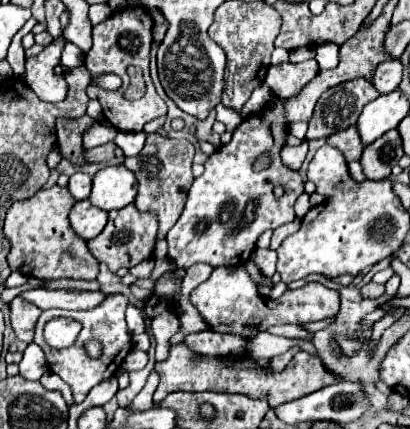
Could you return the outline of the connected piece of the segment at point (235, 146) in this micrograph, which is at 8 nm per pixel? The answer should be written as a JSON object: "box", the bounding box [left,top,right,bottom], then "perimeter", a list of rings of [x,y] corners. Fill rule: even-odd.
{"box":[168,98,304,270],"perimeter":[[[284,98],[276,100],[272,110],[264,110],[256,116],[258,122],[270,118],[270,128],[256,128],[250,120],[244,120],[232,134],[232,142],[220,146],[204,164],[204,174],[198,176],[188,192],[188,200],[182,216],[168,232],[168,258],[178,270],[204,262],[210,266],[244,264],[256,250],[258,236],[268,228],[278,228],[294,220],[294,202],[304,192],[304,182],[298,172],[286,168],[280,162],[280,150],[286,144],[286,126],[280,106]],[[260,156],[268,156],[274,170],[256,172],[252,166]],[[274,186],[284,188],[284,196],[274,196]]]}

